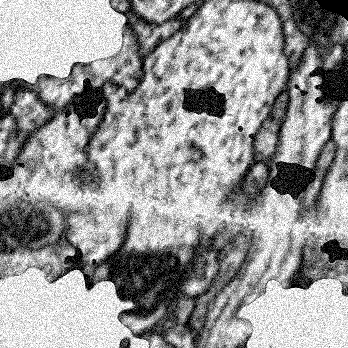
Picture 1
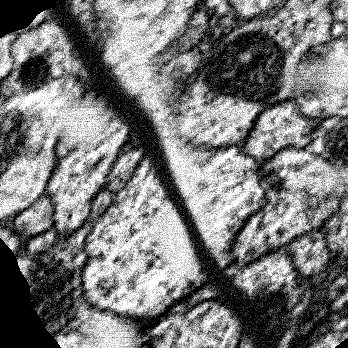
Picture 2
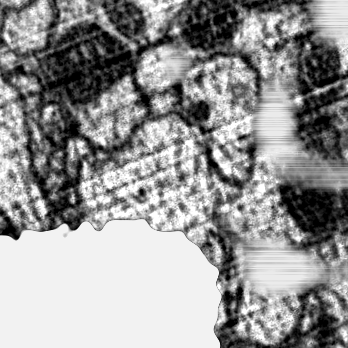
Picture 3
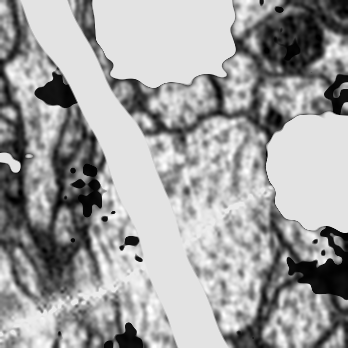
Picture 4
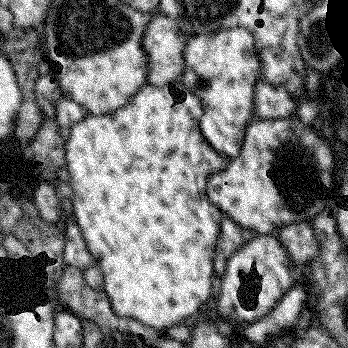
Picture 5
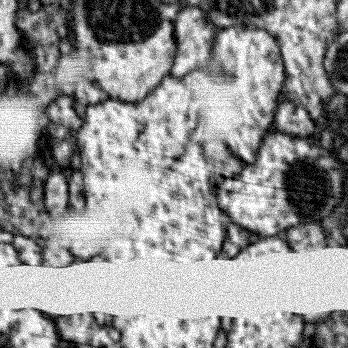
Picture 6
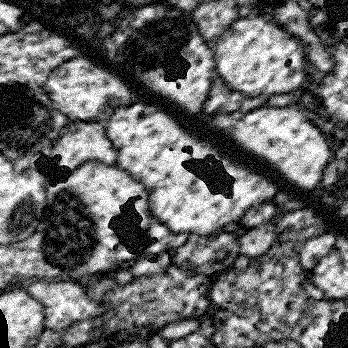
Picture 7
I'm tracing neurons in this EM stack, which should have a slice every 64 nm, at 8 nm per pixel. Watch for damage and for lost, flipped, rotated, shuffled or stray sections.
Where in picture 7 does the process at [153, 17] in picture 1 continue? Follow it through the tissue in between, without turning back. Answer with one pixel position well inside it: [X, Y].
[254, 54]

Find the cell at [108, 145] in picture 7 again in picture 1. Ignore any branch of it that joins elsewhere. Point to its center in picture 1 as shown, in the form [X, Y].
[96, 236]

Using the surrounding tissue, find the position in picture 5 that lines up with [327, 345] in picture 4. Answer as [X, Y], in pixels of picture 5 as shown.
[290, 301]

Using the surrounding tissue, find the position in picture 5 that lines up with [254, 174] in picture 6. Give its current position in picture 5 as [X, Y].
[240, 168]

